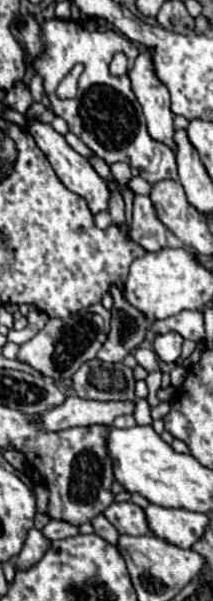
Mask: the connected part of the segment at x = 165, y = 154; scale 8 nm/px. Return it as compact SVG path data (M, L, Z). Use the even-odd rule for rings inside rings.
M51 18L43 28L43 40L45 40L45 52L35 58L33 68L37 74L45 80L45 92L51 98L53 112L67 120L69 132L77 134L97 156L101 156L107 164L115 162L127 162L129 166L135 166L139 170L145 170L151 162L155 162L155 182L159 180L177 180L177 164L175 164L175 152L163 144L155 142L149 132L143 118L143 110L131 90L129 76L111 76L109 74L109 62L115 52L125 52L129 64L133 66L139 48L125 38L123 34L115 30L87 30L75 20L61 20ZM77 64L85 64L85 70L79 76L79 92L71 100L59 100L55 96L55 90L59 82L69 74L69 70Z

